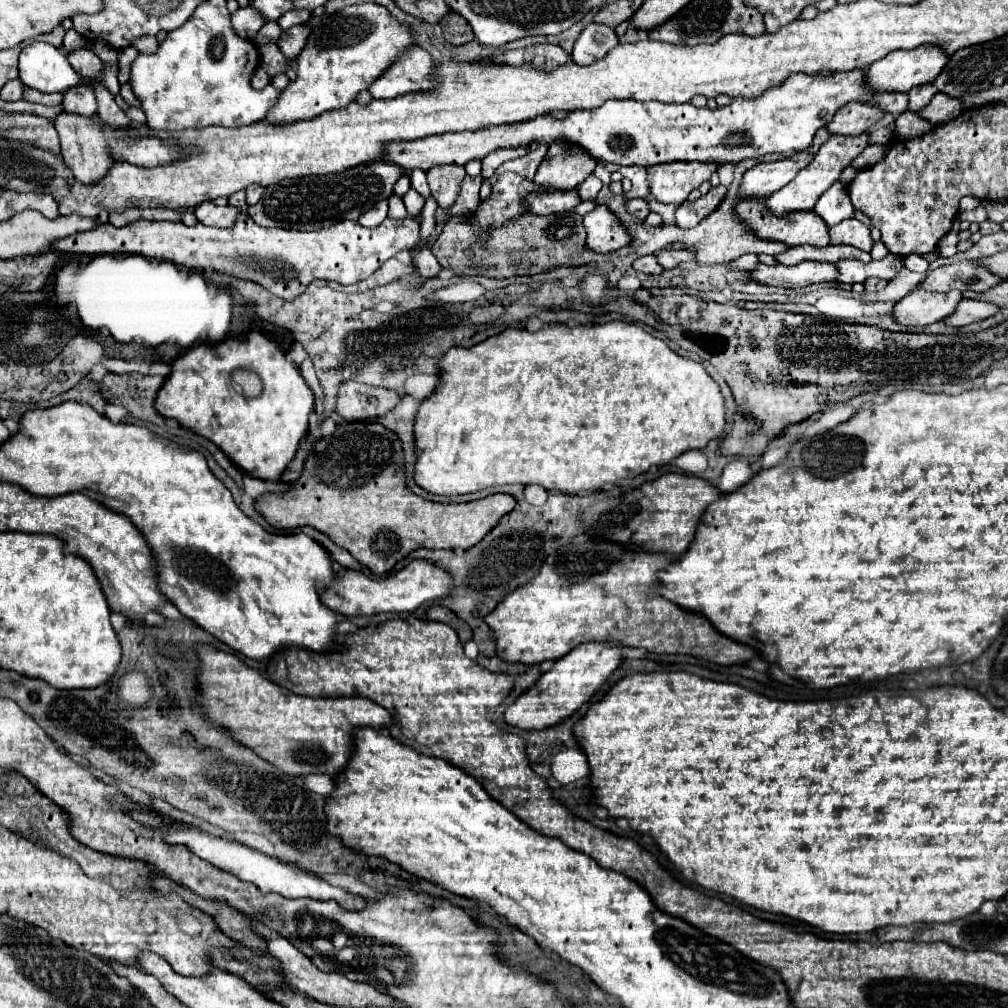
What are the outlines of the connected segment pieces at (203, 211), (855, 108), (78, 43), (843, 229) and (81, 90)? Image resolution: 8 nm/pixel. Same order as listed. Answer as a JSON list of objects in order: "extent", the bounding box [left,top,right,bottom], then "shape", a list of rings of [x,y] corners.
[{"extent":[194,202,240,228],"shape":[[[202,202],[194,210],[194,216],[198,218],[200,224],[216,226],[216,228],[232,228],[236,224],[238,214],[240,210],[234,206],[216,206],[212,202]]]},{"extent":[826,102,884,136],"shape":[[[848,102],[842,106],[830,124],[826,124],[826,130],[830,134],[850,134],[850,136],[860,136],[872,128],[880,118],[884,116],[882,110],[872,108],[862,102]]]},{"extent":[62,28,86,52],"shape":[[[70,28],[70,30],[66,30],[66,36],[64,36],[64,44],[62,44],[62,48],[64,48],[64,52],[72,52],[72,50],[76,50],[76,48],[82,48],[82,46],[86,46],[86,40],[74,30],[74,28]]]},{"extent":[830,218,872,252],"shape":[[[856,218],[844,220],[836,226],[830,228],[830,242],[832,244],[848,244],[854,248],[860,248],[864,252],[870,252],[872,248],[872,238],[870,238],[870,228],[858,222]]]},{"extent":[62,86,98,116],"shape":[[[76,86],[68,92],[64,92],[64,104],[62,108],[66,112],[74,112],[74,114],[80,114],[80,116],[96,116],[96,110],[98,110],[98,100],[96,100],[96,94],[90,86]]]}]

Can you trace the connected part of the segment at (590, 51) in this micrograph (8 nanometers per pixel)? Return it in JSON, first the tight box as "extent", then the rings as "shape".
{"extent":[572,22,618,66],"shape":[[[592,22],[578,36],[574,50],[572,50],[572,60],[580,66],[592,64],[592,62],[604,58],[616,44],[618,44],[618,36],[616,36],[614,28]]]}

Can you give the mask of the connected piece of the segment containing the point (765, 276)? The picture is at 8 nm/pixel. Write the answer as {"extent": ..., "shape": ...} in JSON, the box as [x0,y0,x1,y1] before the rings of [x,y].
{"extent":[750,262,838,288],"shape":[[[800,262],[796,266],[758,264],[758,268],[752,270],[750,274],[754,280],[762,284],[804,288],[816,282],[834,282],[838,278],[838,268],[834,268],[834,264],[822,264],[822,262]]]}

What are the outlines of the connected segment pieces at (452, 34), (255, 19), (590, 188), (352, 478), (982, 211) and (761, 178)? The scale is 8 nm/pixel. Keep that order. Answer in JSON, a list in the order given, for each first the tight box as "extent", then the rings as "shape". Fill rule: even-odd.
[{"extent":[440,12,474,46],"shape":[[[448,12],[440,20],[440,24],[442,24],[442,34],[444,34],[446,42],[450,42],[452,46],[462,46],[462,44],[468,44],[474,40],[470,24],[456,12]]]},{"extent":[230,6,264,40],"shape":[[[250,6],[248,8],[238,8],[232,16],[230,16],[230,22],[232,22],[232,30],[240,36],[240,38],[248,38],[248,40],[254,40],[258,30],[262,28],[264,24],[264,18],[252,10]]]},{"extent":[578,174,602,202],"shape":[[[590,174],[590,176],[578,186],[578,196],[580,196],[582,202],[586,202],[586,200],[594,200],[596,194],[600,192],[600,188],[602,188],[602,182],[600,182],[594,174]]]},{"extent":[256,420,516,576],"shape":[[[358,420],[358,422],[342,422],[342,424],[338,424],[338,428],[336,428],[336,432],[334,432],[332,436],[322,438],[322,440],[314,446],[314,452],[308,456],[308,460],[306,460],[306,464],[304,464],[302,476],[292,484],[290,492],[286,492],[286,494],[266,494],[266,496],[258,498],[258,500],[256,500],[256,510],[258,510],[258,512],[266,518],[266,522],[268,522],[272,528],[276,528],[276,530],[312,526],[312,528],[324,532],[324,534],[330,536],[338,546],[346,548],[346,550],[348,550],[360,564],[364,564],[372,574],[382,576],[382,574],[392,572],[398,562],[402,562],[408,554],[412,554],[412,552],[418,550],[418,548],[428,548],[428,550],[432,550],[432,548],[446,548],[446,550],[462,548],[462,550],[468,550],[468,548],[476,546],[476,544],[500,522],[500,518],[506,516],[506,514],[508,514],[510,510],[514,510],[514,506],[516,506],[516,498],[510,496],[510,494],[494,494],[494,496],[488,496],[488,498],[482,498],[482,500],[472,500],[472,502],[466,502],[466,504],[438,504],[438,502],[424,500],[424,498],[416,496],[416,494],[408,488],[408,484],[406,484],[406,474],[404,474],[404,466],[398,466],[398,464],[402,464],[402,460],[404,460],[404,450],[402,450],[400,438],[398,438],[392,430],[388,430],[386,426],[382,426],[380,422],[362,422],[362,420]]]},{"extent":[958,206,988,222],"shape":[[[978,206],[976,210],[972,210],[972,212],[964,212],[964,214],[958,214],[958,218],[960,220],[970,220],[970,222],[984,222],[984,220],[988,220],[988,212],[986,212],[986,208],[984,206]]]},{"extent":[742,150,812,200],"shape":[[[804,150],[780,162],[756,164],[754,168],[746,170],[746,174],[742,176],[742,200],[768,198],[770,194],[786,186],[798,174],[798,170],[810,164],[810,160],[812,160],[812,154]]]}]

